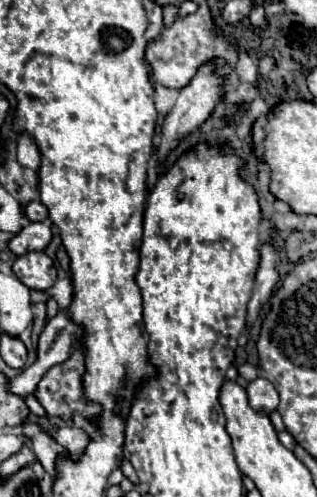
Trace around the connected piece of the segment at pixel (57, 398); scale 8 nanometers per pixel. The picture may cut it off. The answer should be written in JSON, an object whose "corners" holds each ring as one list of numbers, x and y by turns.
{"corners":[[83,347,73,349,73,353,69,355,67,361,59,363,59,365,53,365,43,375,43,379,41,379,41,383,39,383,37,391,35,391,35,397,45,407,47,415,53,415,53,417,59,417,63,421,69,421,69,419,73,419,75,413,79,413,87,421,97,421,97,417,101,413,101,405,93,403,93,401,89,401,85,397,83,375,85,375,85,349]]}

